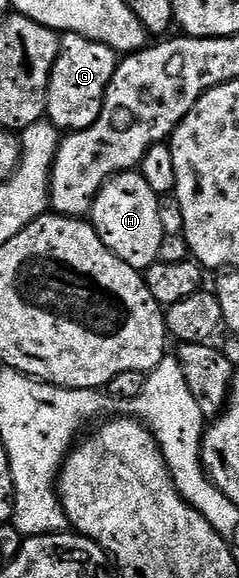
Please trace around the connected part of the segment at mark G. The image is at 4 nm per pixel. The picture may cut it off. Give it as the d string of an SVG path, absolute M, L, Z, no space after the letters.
M76 32L62 33L59 38L57 62L49 78L46 119L63 134L80 132L93 126L93 122L97 122L101 114L109 82L119 61L120 57L114 50L101 42L90 40Z

